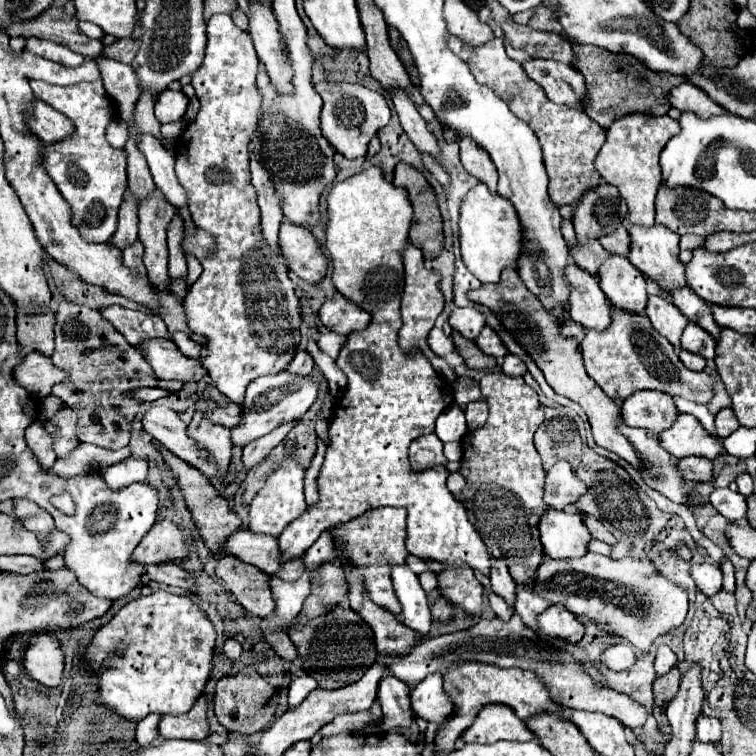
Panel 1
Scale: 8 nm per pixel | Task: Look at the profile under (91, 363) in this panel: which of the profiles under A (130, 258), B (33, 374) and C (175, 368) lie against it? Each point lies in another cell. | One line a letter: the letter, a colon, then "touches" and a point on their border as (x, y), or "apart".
A: apart
B: touches (62, 371)
C: touches (147, 363)

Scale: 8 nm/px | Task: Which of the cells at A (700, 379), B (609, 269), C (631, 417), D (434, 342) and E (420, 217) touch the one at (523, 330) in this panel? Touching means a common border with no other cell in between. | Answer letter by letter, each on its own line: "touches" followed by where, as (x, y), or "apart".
A: touches (592, 377)
B: apart
C: touches (620, 409)
D: apart
E: apart

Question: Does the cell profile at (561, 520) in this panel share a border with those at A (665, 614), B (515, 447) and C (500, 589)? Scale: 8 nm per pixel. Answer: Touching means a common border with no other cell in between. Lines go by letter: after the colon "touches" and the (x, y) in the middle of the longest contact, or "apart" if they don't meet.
A: touches (566, 558)
B: touches (538, 532)
C: apart

